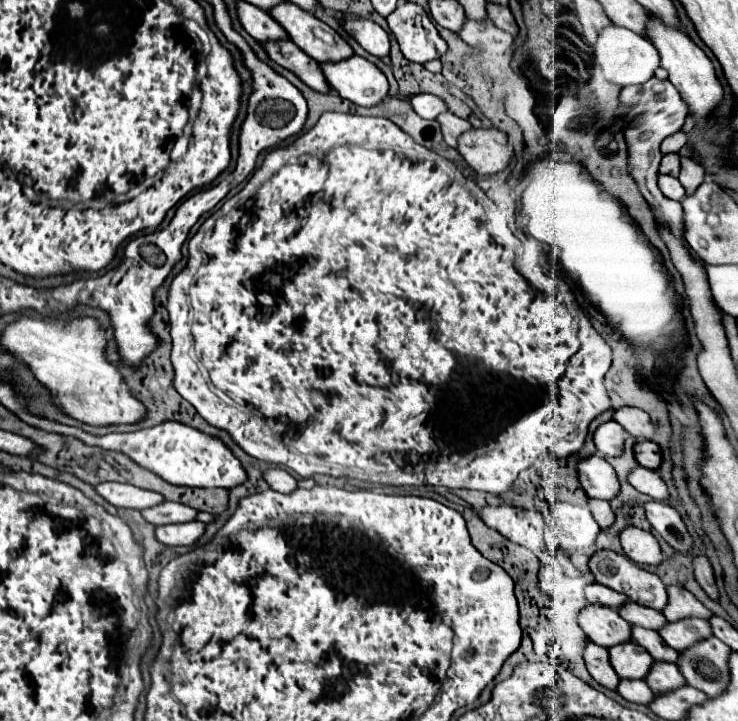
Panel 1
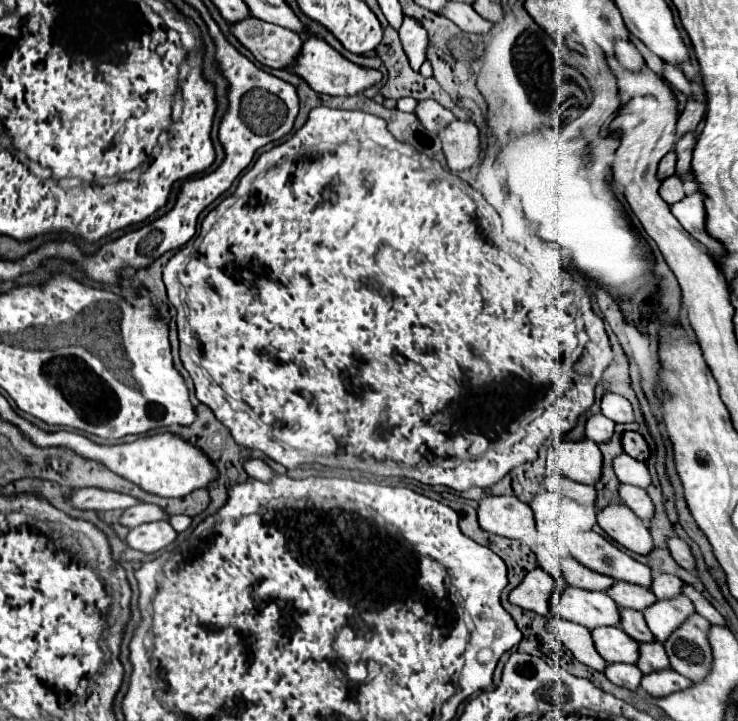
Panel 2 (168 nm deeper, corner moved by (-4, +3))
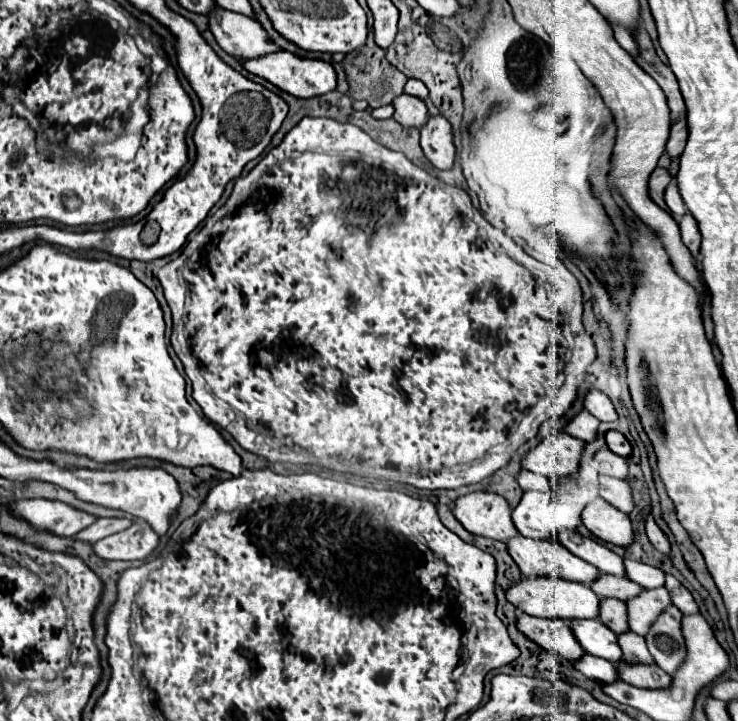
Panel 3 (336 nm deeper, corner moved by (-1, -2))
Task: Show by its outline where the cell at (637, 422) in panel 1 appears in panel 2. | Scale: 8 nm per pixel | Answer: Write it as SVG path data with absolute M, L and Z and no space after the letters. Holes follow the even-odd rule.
M604 394L600 402L600 410L606 418L614 422L634 422L630 402L618 394Z

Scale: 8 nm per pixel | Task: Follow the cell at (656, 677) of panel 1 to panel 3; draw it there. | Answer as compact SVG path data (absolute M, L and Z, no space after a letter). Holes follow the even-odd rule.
M629 631L619 635L619 645L623 651L623 661L629 661L631 665L635 663L653 663L653 657L649 655L647 643L643 637L637 637L637 633Z

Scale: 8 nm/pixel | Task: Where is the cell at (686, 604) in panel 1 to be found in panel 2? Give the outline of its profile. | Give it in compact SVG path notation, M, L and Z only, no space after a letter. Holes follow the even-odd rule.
M654 574L652 576L652 592L656 594L658 600L664 600L664 598L672 598L676 594L682 592L682 580L678 576L672 576L672 574Z

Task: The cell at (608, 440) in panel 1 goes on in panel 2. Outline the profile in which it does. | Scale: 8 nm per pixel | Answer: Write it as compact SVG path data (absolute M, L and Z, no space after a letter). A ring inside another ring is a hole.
M592 414L586 422L586 438L594 440L596 444L610 440L614 434L614 422L602 414Z

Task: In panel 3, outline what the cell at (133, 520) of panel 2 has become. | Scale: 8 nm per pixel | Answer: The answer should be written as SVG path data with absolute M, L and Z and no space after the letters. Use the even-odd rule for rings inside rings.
M113 517L113 519L97 519L93 525L89 525L87 529L83 529L81 533L75 535L75 539L85 539L89 543L97 543L113 533L119 533L123 529L129 529L133 525L131 519L125 517Z

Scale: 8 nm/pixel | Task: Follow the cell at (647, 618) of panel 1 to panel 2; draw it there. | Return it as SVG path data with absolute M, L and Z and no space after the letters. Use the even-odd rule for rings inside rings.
M614 582L606 594L616 604L626 606L626 608L634 608L634 610L644 610L646 606L656 602L656 596L652 594L650 588L640 588L638 584L628 584L628 582Z

